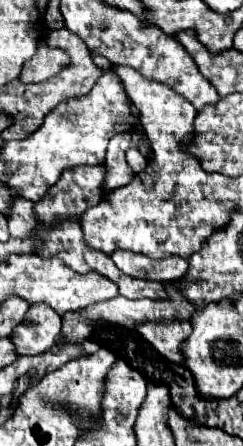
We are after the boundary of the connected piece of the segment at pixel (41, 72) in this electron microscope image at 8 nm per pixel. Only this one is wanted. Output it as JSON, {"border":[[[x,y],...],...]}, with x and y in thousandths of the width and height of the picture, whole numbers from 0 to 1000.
{"border":[[[173,92],[156,101],[156,114],[123,141],[82,164],[91,182],[189,182],[198,173],[230,168],[255,150],[280,146],[280,123],[255,114],[206,114],[198,105],[173,105]]]}

